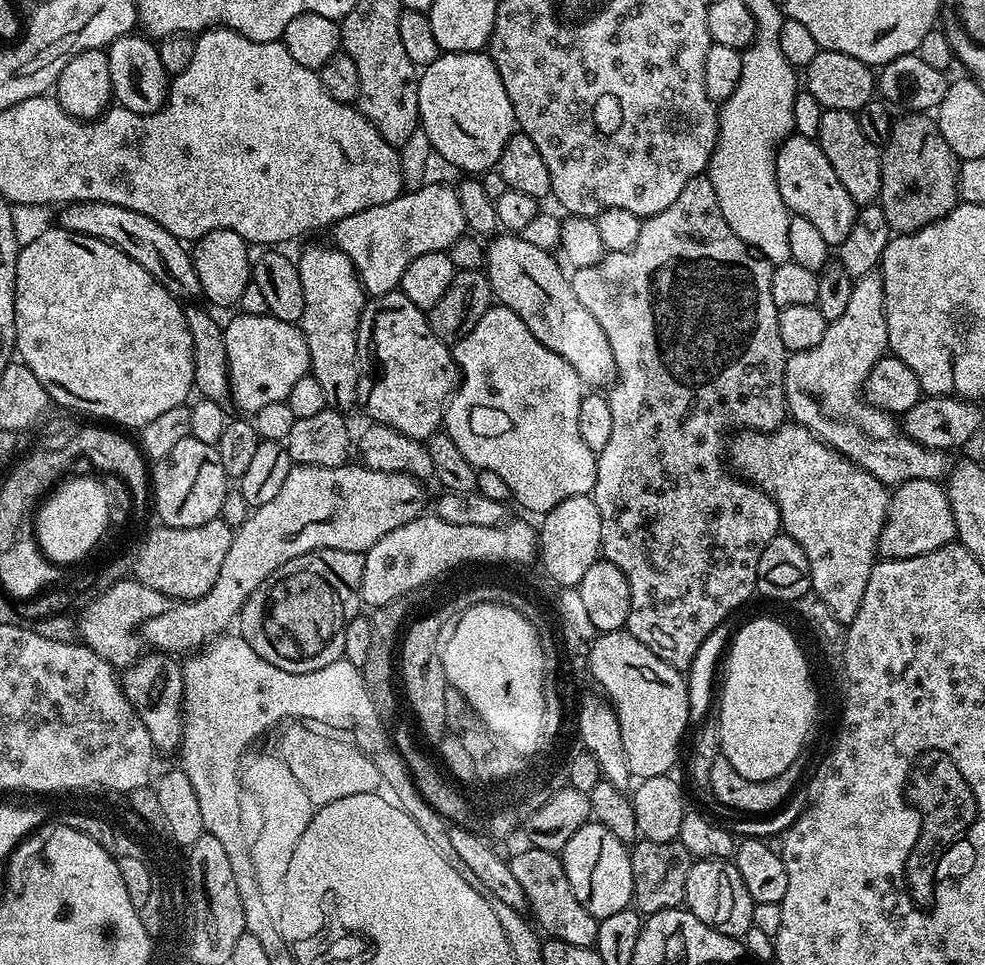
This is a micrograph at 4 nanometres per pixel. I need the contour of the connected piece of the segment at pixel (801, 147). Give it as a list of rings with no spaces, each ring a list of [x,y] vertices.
[[[787,136],[776,149],[776,181],[778,194],[782,194],[782,202],[792,216],[806,218],[826,238],[830,246],[839,246],[846,242],[846,234],[850,234],[850,226],[854,226],[854,218],[858,205],[846,194],[846,186],[834,174],[834,166],[830,166],[830,158],[822,154],[819,143],[810,136]]]

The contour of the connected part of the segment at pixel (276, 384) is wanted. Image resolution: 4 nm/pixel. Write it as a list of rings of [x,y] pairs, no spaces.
[[[236,314],[229,324],[223,325],[223,329],[230,400],[244,411],[241,413],[251,414],[262,410],[262,406],[269,402],[287,400],[298,378],[309,375],[310,350],[306,346],[303,328],[270,315]]]

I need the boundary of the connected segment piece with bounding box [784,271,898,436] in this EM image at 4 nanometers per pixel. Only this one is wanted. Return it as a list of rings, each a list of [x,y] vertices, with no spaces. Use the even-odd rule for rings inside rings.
[[[875,271],[853,283],[849,305],[841,318],[829,321],[828,328],[818,346],[810,350],[791,353],[785,359],[784,372],[796,372],[800,384],[816,396],[824,396],[828,408],[844,408],[852,412],[856,424],[864,424],[872,436],[892,436],[892,428],[898,425],[891,413],[882,412],[862,401],[863,384],[870,370],[887,353],[889,330],[885,318],[885,286]]]

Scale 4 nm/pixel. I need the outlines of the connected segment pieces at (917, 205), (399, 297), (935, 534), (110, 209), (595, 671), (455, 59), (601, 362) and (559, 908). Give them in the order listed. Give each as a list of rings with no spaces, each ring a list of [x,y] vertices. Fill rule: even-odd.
[[[904,114],[892,125],[892,135],[888,137],[880,153],[882,162],[882,190],[879,205],[886,214],[886,222],[893,233],[917,232],[918,229],[933,224],[955,208],[960,193],[960,167],[958,157],[946,146],[940,137],[940,131],[935,119],[928,114]]]
[[[399,290],[371,297],[365,303],[360,315],[361,337],[372,347],[372,356],[380,367],[380,377],[372,384],[368,392],[368,420],[385,424],[410,438],[424,442],[435,432],[441,431],[444,423],[444,409],[454,391],[454,381],[458,372],[449,345],[444,344],[428,325],[425,309],[414,306],[406,294]]]
[[[911,480],[905,484],[895,485],[890,496],[888,519],[882,526],[880,535],[879,555],[884,558],[901,560],[914,558],[922,554],[930,554],[930,550],[938,550],[942,546],[956,540],[956,526],[954,524],[954,510],[950,510],[950,498],[945,485],[935,480]]]
[[[98,200],[77,201],[74,204],[65,205],[59,212],[61,212],[57,220],[59,227],[68,229],[74,233],[82,233],[82,235],[89,236],[90,238],[105,240],[113,244],[114,247],[120,248],[130,258],[139,260],[140,265],[148,271],[170,295],[177,298],[185,298],[184,296],[196,298],[196,296],[199,297],[201,295],[198,274],[194,270],[192,254],[186,247],[185,241],[178,239],[174,234],[170,234],[170,230],[166,230],[166,226],[158,226],[158,222],[154,222],[154,218],[146,218],[146,214],[138,214],[129,208],[123,208],[117,204],[107,204],[106,202],[100,202]]]
[[[626,630],[601,632],[591,641],[588,654],[587,675],[596,679],[601,693],[616,712],[618,726],[622,730],[622,746],[626,754],[628,768],[633,777],[645,780],[655,776],[666,776],[673,771],[676,755],[680,752],[680,743],[684,740],[684,731],[690,727],[687,700],[687,682],[681,669],[670,666],[658,658],[638,638]]]
[[[487,51],[443,53],[419,73],[419,78],[420,127],[430,138],[433,153],[437,157],[440,155],[446,163],[461,168],[464,174],[483,174],[495,169],[506,142],[517,131],[518,125],[510,94],[506,94],[506,86],[502,86],[502,78]]]
[[[520,234],[497,235],[486,248],[486,275],[493,297],[503,307],[514,310],[514,314],[526,322],[526,330],[530,330],[542,346],[566,358],[585,385],[600,390],[611,385],[616,375],[614,356],[602,326],[598,326],[594,314],[578,302],[572,281],[563,271],[561,261],[551,251],[538,249],[524,241]]]
[[[531,846],[513,851],[508,860],[510,870],[514,870],[514,878],[522,886],[522,894],[526,894],[528,912],[535,927],[545,937],[562,942],[570,942],[570,946],[591,948],[596,943],[598,921],[574,898],[574,890],[570,890],[570,882],[566,878],[563,859],[550,850],[542,850]]]

